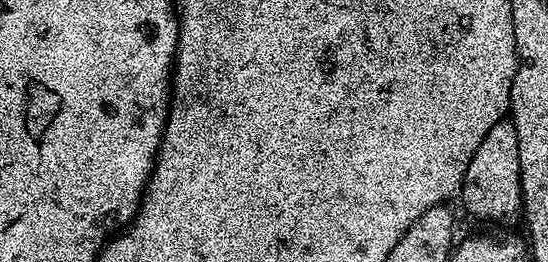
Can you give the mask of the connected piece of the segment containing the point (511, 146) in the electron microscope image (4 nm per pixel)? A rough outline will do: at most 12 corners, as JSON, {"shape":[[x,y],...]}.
{"shape":[[517,129],[485,133],[461,200],[475,219],[511,223],[523,210]]}

